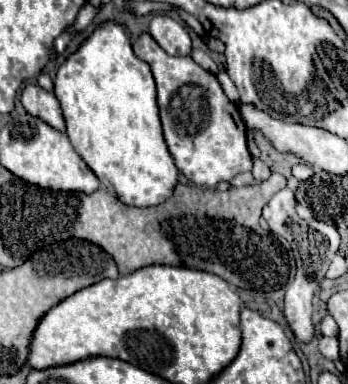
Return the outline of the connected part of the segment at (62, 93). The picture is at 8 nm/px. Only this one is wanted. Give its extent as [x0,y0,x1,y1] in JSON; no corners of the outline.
[55,20,179,206]

